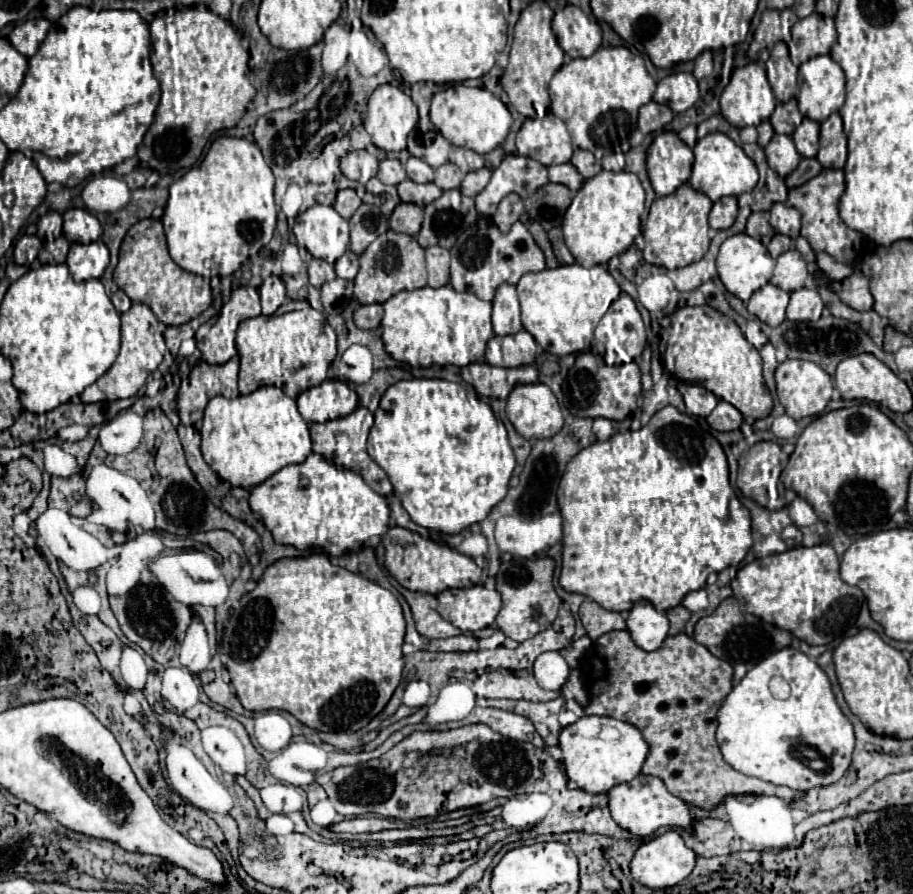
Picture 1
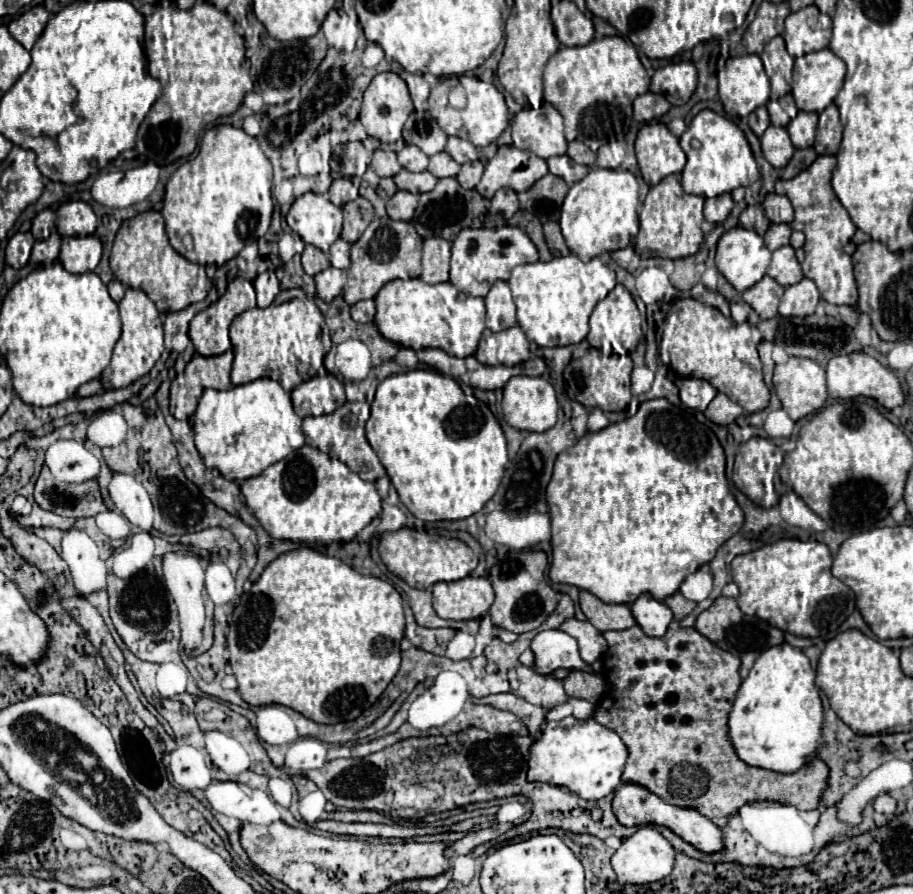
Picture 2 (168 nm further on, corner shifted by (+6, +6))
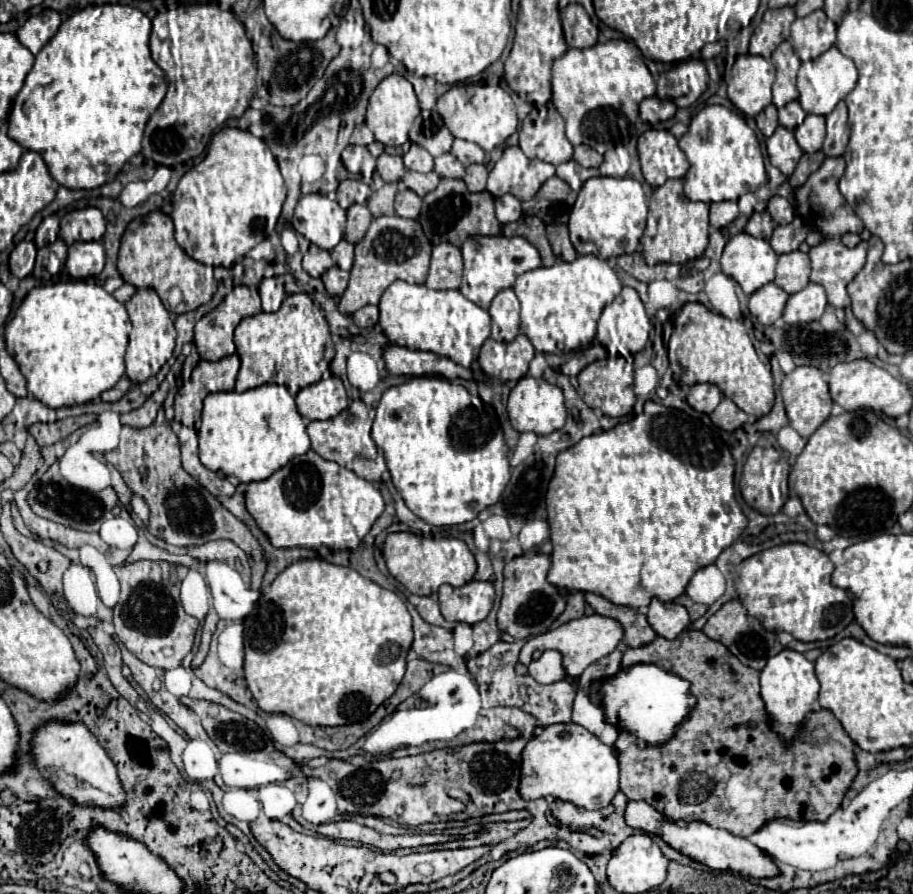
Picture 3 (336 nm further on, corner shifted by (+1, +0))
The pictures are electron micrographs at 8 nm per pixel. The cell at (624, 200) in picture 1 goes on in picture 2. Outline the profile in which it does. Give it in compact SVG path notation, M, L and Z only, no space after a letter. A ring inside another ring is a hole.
M592 168L586 178L576 182L564 200L560 226L562 236L580 260L592 260L602 252L630 246L638 234L638 180L628 170Z

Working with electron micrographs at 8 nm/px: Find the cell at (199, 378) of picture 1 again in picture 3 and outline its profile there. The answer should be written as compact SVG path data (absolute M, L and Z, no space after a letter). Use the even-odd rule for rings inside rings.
M237 354L217 362L201 360L175 396L175 420L189 427L194 426L201 416L205 397L211 392L231 392L239 368Z

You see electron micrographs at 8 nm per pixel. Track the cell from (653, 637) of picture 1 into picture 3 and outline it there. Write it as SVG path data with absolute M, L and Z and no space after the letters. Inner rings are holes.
M653 598L649 604L647 620L651 628L667 640L677 638L689 626L689 614L683 606L675 602L659 602L657 598Z

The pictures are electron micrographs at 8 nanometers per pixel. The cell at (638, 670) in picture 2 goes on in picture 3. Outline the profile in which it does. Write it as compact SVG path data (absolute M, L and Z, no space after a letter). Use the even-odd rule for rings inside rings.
M685 630L675 640L657 636L645 646L625 648L625 670L635 664L655 664L687 680L691 684L689 694L697 698L697 704L691 708L685 722L679 724L675 736L663 744L647 744L645 740L639 740L627 730L619 730L615 748L621 766L621 792L629 800L645 800L653 808L661 810L667 818L681 818L687 822L701 820L713 828L723 828L743 838L753 834L761 828L763 822L773 818L825 822L833 814L833 810L837 810L845 790L857 774L857 766L853 756L853 740L847 736L841 722L829 710L809 712L805 718L807 728L801 738L797 738L793 746L781 746L781 742L777 742L777 736L769 730L767 724L763 700L759 696L759 672L741 664L721 642L707 638L699 630ZM733 774L745 774L749 780L753 780L765 790L765 798L757 806L757 810L749 814L737 814L731 808L725 796L725 786Z

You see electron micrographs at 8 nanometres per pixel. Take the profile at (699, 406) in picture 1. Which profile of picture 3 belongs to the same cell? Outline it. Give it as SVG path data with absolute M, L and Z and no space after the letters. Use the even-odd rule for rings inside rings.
M695 384L695 386L691 386L691 390L687 394L689 406L703 414L711 414L717 408L717 404L721 402L721 398L723 398L721 390L713 384Z

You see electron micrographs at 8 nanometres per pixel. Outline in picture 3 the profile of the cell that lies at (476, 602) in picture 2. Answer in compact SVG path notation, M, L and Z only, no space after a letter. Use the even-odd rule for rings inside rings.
M471 580L461 588L443 584L439 588L441 614L449 622L477 624L487 618L495 602L495 588L491 582Z

